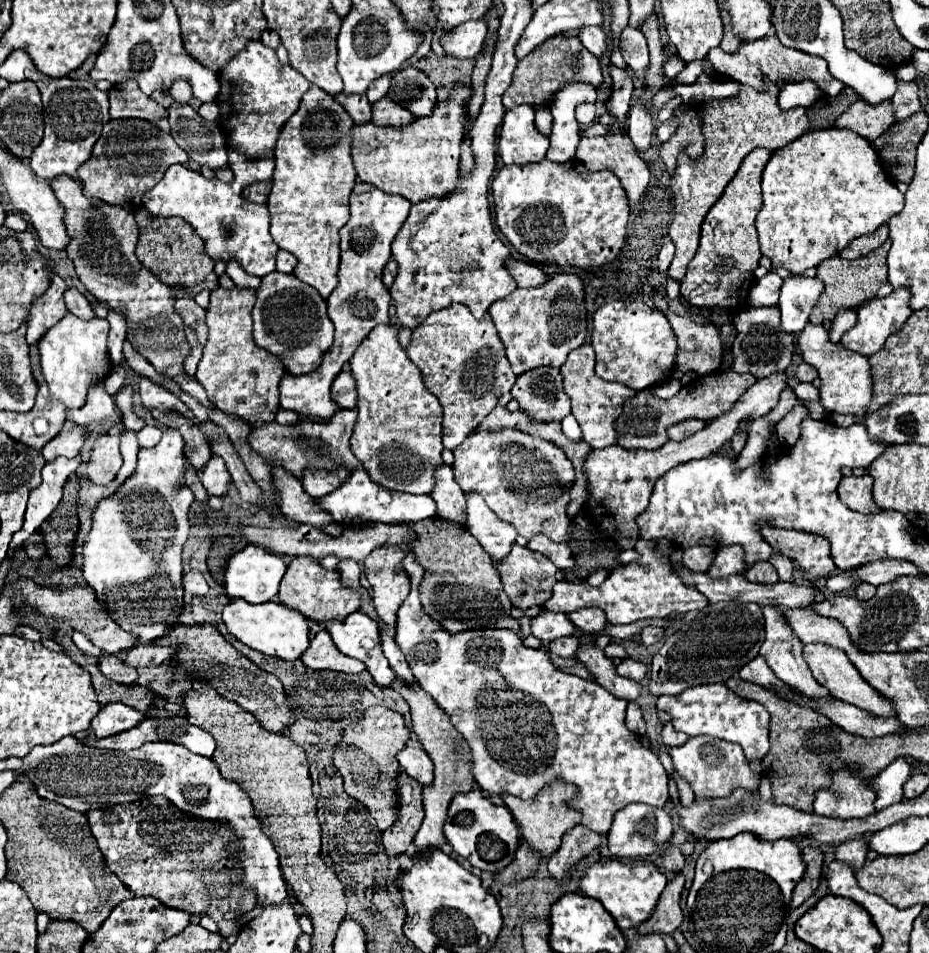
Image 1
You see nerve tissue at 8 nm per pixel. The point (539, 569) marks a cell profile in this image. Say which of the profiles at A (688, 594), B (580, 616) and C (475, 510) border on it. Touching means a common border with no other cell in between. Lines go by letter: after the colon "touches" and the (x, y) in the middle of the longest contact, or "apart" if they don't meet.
A: touches (551, 593)
B: apart
C: touches (506, 555)

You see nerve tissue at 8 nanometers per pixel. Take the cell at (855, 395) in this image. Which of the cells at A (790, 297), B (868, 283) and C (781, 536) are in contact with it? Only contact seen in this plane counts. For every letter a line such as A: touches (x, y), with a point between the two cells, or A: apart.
A: touches (803, 328)
B: touches (815, 322)
C: apart

